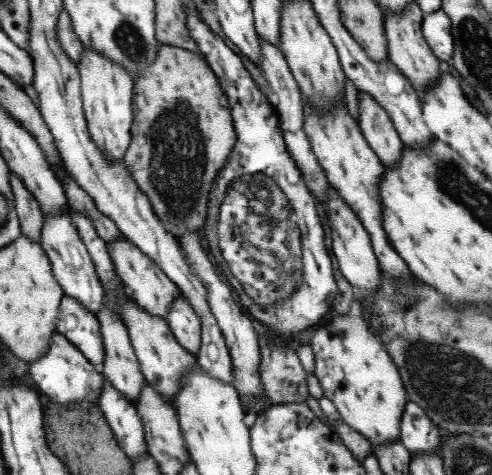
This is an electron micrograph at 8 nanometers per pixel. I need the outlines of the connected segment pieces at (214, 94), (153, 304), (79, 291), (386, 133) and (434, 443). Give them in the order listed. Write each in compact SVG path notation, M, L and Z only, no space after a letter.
M159 42L155 63L135 79L133 136L125 153L125 163L139 187L150 196L154 210L168 232L178 241L187 232L203 230L207 223L207 204L215 174L219 174L219 170L225 166L237 142L232 108L229 97L205 56L191 49Z
M127 237L108 243L111 259L116 267L116 272L125 282L125 286L131 295L149 313L169 318L171 303L181 293L176 281L171 280L169 275L160 268L155 260L152 260L147 253L141 251L141 247L130 241Z
M64 212L62 216L48 216L44 218L42 241L45 252L52 261L53 271L57 280L65 289L65 295L73 296L81 301L91 312L97 314L101 311L105 302L105 286L97 275L91 253L82 240L77 226L74 224L72 212Z
M357 90L358 126L369 148L375 151L382 165L397 163L401 157L401 139L385 109L367 92Z
M407 400L399 419L399 441L413 457L419 451L435 453L440 448L441 436L425 411Z

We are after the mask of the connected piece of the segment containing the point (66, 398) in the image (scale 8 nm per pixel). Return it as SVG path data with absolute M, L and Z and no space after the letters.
M55 333L49 349L31 366L31 380L41 390L45 401L67 406L69 403L85 405L101 404L101 393L105 385L102 369L97 368L90 360L71 343L63 334Z

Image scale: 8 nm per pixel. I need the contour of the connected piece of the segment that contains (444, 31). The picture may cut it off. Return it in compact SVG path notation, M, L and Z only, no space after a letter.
M440 8L427 13L421 19L420 31L433 56L448 64L453 52L453 39L447 15Z

